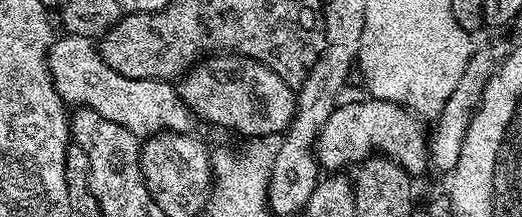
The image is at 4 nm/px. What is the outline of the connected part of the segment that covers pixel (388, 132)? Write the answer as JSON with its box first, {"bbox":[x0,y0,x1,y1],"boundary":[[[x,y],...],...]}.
{"bbox":[314,99,430,178],"boundary":[[[363,99],[353,104],[341,103],[330,114],[330,118],[326,118],[326,126],[322,126],[314,149],[321,169],[344,170],[347,164],[355,165],[369,154],[379,154],[401,164],[413,178],[419,178],[424,171],[429,171],[430,136],[426,128],[424,132],[425,121],[400,104]]]}

